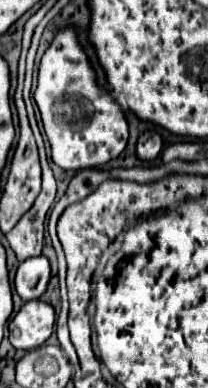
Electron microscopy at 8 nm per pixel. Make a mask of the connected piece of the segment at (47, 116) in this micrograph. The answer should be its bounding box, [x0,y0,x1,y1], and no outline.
[34,26,128,170]

